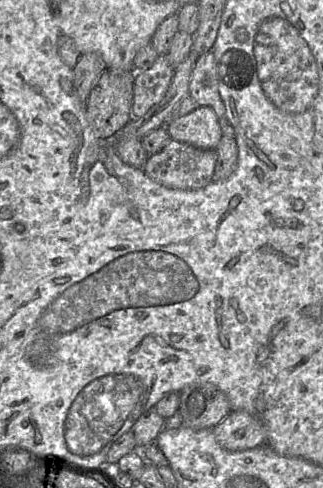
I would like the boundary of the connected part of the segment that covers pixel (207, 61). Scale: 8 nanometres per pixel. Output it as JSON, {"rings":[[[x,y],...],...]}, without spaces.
{"rings":[[[212,51],[198,57],[192,70],[189,95],[198,106],[211,107],[218,118],[226,116],[225,104],[219,92],[216,61]]]}

